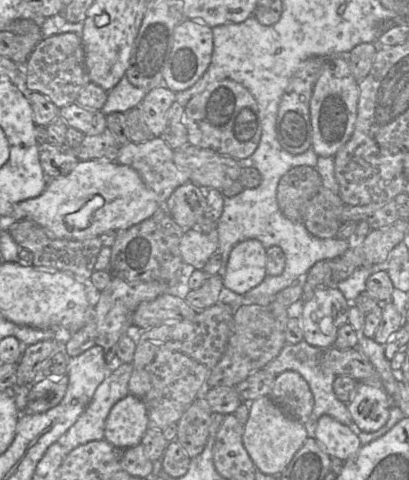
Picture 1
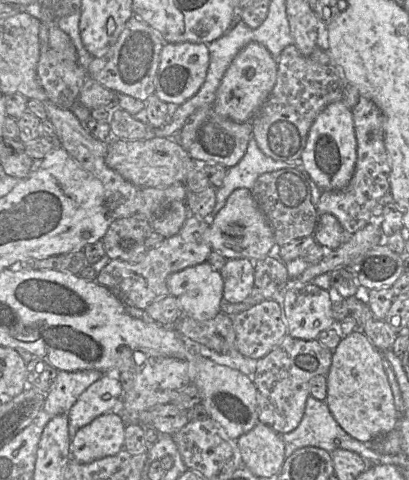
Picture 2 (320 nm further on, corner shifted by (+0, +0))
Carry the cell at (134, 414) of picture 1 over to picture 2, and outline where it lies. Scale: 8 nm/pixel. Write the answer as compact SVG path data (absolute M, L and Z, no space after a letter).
M107 412L80 428L71 439L71 458L90 463L124 449L126 421L121 413Z

